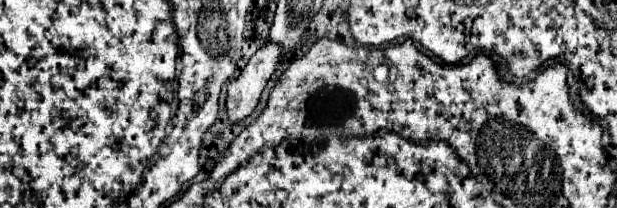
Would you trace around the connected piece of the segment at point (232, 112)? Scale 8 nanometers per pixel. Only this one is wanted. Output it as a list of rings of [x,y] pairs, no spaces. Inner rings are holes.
[[[263,44],[239,78],[231,80],[227,88],[227,116],[231,124],[243,122],[257,106],[261,92],[279,64],[281,48],[277,44]]]

